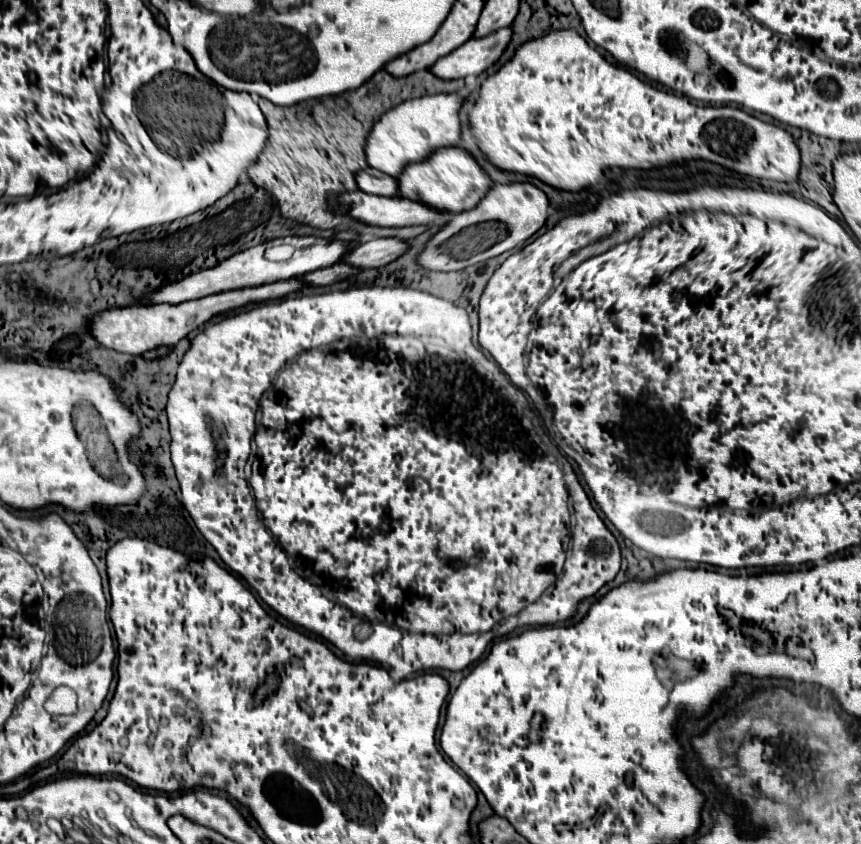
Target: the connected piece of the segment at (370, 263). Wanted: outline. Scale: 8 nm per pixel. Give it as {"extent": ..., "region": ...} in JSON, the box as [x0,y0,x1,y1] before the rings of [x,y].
{"extent":[344,238,410,268],"region":[[[376,238],[356,246],[350,254],[344,256],[344,262],[356,268],[380,268],[400,258],[410,244],[400,238]]]}

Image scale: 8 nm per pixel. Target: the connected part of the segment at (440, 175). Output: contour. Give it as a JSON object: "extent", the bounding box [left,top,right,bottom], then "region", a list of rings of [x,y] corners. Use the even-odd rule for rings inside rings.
{"extent":[398,146,492,212],"region":[[[452,146],[452,148],[438,148],[424,162],[408,164],[404,172],[398,176],[398,184],[400,184],[400,194],[404,198],[420,200],[426,202],[428,206],[446,212],[464,212],[474,208],[482,200],[492,180],[468,150]]]}

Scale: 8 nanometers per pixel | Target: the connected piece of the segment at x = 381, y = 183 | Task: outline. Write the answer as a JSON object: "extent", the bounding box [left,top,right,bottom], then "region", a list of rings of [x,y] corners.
{"extent":[356,168,396,196],"region":[[[374,168],[360,170],[356,174],[356,182],[362,192],[376,196],[396,196],[396,178],[384,172],[376,172]]]}

